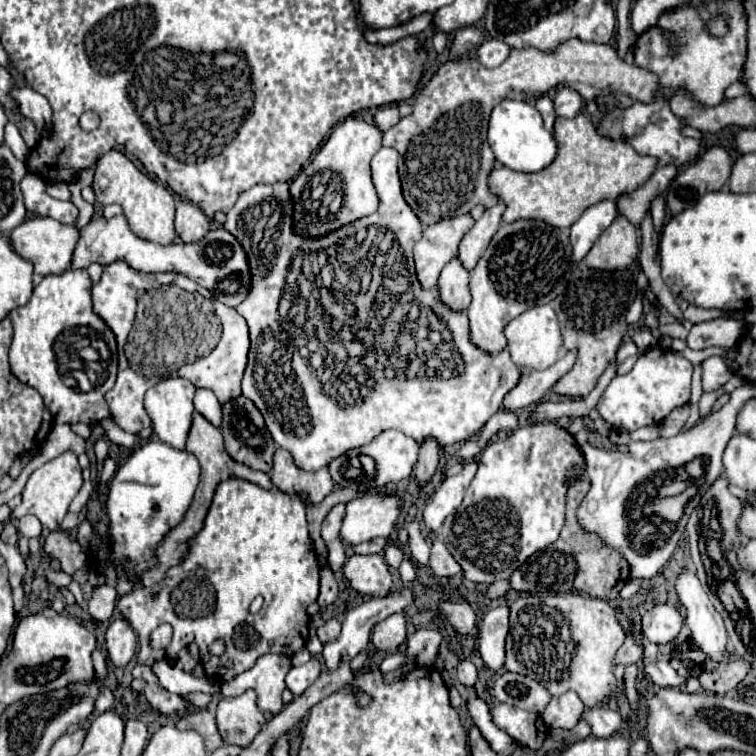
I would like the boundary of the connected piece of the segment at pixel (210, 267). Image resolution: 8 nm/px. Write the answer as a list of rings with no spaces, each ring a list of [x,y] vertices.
[[[123,215],[105,219],[95,217],[91,219],[87,227],[81,229],[81,239],[77,243],[77,249],[73,253],[71,269],[87,269],[93,263],[99,265],[111,265],[111,261],[123,259],[131,269],[143,271],[143,273],[181,273],[199,283],[201,287],[209,289],[215,299],[221,299],[221,303],[229,307],[237,307],[249,291],[249,263],[247,255],[237,243],[237,239],[227,233],[221,227],[213,227],[213,231],[203,237],[201,243],[169,243],[159,245],[145,239],[139,239],[127,225],[127,219]]]

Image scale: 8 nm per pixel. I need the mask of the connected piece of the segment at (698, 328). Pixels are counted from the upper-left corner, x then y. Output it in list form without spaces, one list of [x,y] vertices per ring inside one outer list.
[[[713,319],[697,323],[691,327],[685,343],[689,349],[707,349],[707,347],[735,347],[743,333],[743,321],[735,319]]]

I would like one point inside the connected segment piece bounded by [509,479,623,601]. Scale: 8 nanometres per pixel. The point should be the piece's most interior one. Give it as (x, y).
(578, 561)

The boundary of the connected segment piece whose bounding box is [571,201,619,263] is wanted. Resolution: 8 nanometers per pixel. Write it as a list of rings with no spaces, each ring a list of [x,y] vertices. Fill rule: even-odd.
[[[601,201],[591,205],[579,221],[571,227],[571,245],[573,245],[573,261],[581,263],[593,243],[599,239],[603,229],[611,225],[611,221],[619,215],[617,205],[613,201]]]

